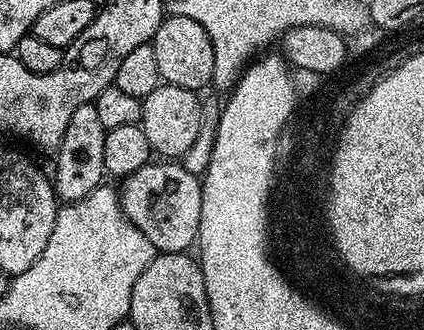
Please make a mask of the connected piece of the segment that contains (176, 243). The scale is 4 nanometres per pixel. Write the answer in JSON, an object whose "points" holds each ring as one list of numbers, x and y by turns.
{"points":[[150,160,120,183,119,197,123,212,151,240,154,251,162,254,183,254,199,238,201,215,201,178,187,172,177,160]]}

